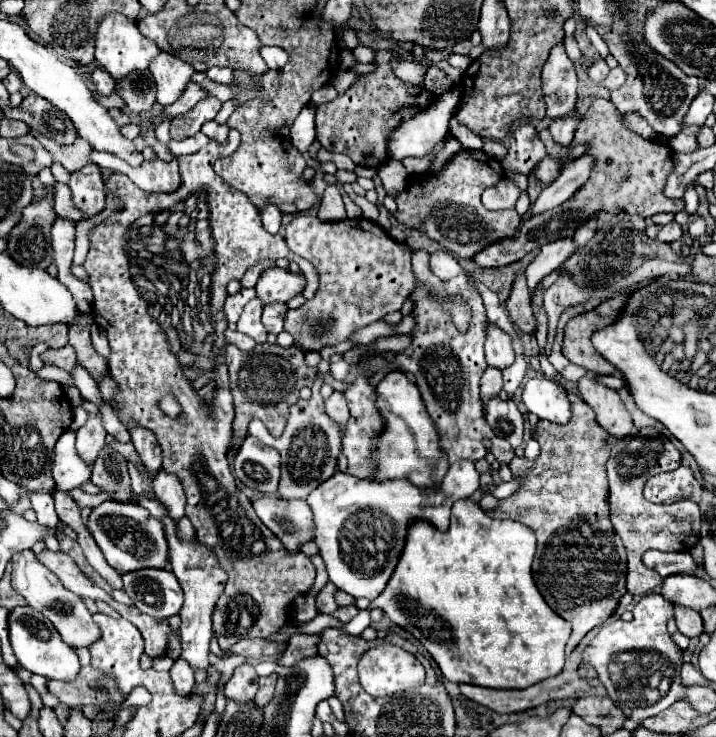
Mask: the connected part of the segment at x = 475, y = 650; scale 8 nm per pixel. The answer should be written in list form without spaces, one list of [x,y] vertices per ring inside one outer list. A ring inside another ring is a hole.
[[[473,498],[457,500],[457,504],[453,504],[451,524],[445,532],[441,532],[439,528],[433,528],[433,524],[425,524],[425,520],[413,520],[413,524],[409,524],[405,548],[401,552],[401,560],[397,562],[397,568],[393,570],[393,576],[389,578],[389,584],[385,586],[381,596],[377,596],[371,602],[371,608],[383,610],[391,622],[395,622],[397,626],[411,632],[425,646],[425,650],[433,656],[433,660],[439,664],[443,676],[449,682],[457,682],[457,684],[465,682],[465,684],[475,684],[475,686],[485,686],[485,688],[499,688],[499,690],[527,688],[527,686],[533,686],[533,684],[537,684],[549,676],[557,676],[563,670],[565,644],[567,644],[569,634],[571,634],[569,622],[561,620],[561,616],[557,616],[545,604],[543,596],[539,594],[539,590],[533,582],[533,554],[535,554],[535,536],[533,536],[533,530],[529,526],[525,526],[521,522],[513,522],[513,520],[495,520]]]

